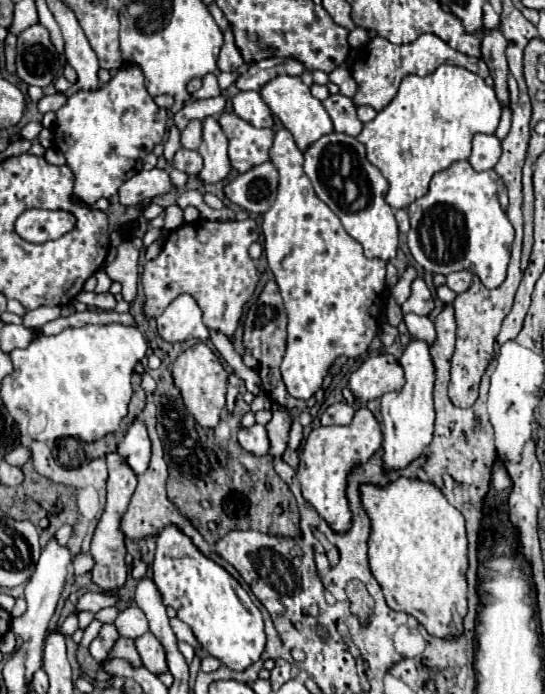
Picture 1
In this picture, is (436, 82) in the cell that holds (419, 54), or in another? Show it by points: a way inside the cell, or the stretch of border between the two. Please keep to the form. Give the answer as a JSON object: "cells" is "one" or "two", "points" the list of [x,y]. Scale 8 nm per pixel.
{"cells":"two","points":[[387,106],[397,96],[401,81],[407,75],[426,77],[444,64],[465,67],[465,69],[476,73],[485,80]]}

